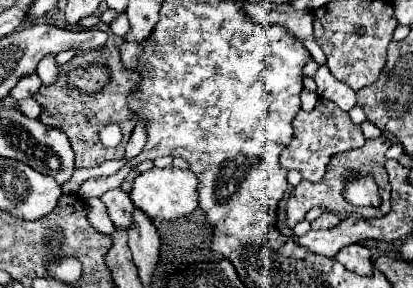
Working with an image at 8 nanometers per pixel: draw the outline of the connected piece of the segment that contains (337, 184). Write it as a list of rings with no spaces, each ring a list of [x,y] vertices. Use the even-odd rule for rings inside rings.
[[[379,136],[373,140],[367,140],[365,146],[357,148],[357,150],[349,150],[345,154],[337,154],[331,158],[325,176],[321,178],[321,182],[309,182],[309,180],[301,180],[301,184],[291,192],[289,200],[287,200],[287,224],[289,228],[293,228],[297,222],[301,222],[307,214],[309,208],[313,206],[323,206],[327,210],[333,210],[335,214],[343,214],[343,216],[357,216],[357,218],[373,218],[373,216],[383,216],[389,212],[389,192],[391,192],[391,184],[387,178],[387,170],[385,170],[385,152],[391,148],[391,140],[387,136]],[[359,176],[371,176],[375,180],[375,184],[379,186],[379,196],[381,196],[381,206],[353,206],[343,198],[343,190],[345,190],[345,182],[359,178]]]

